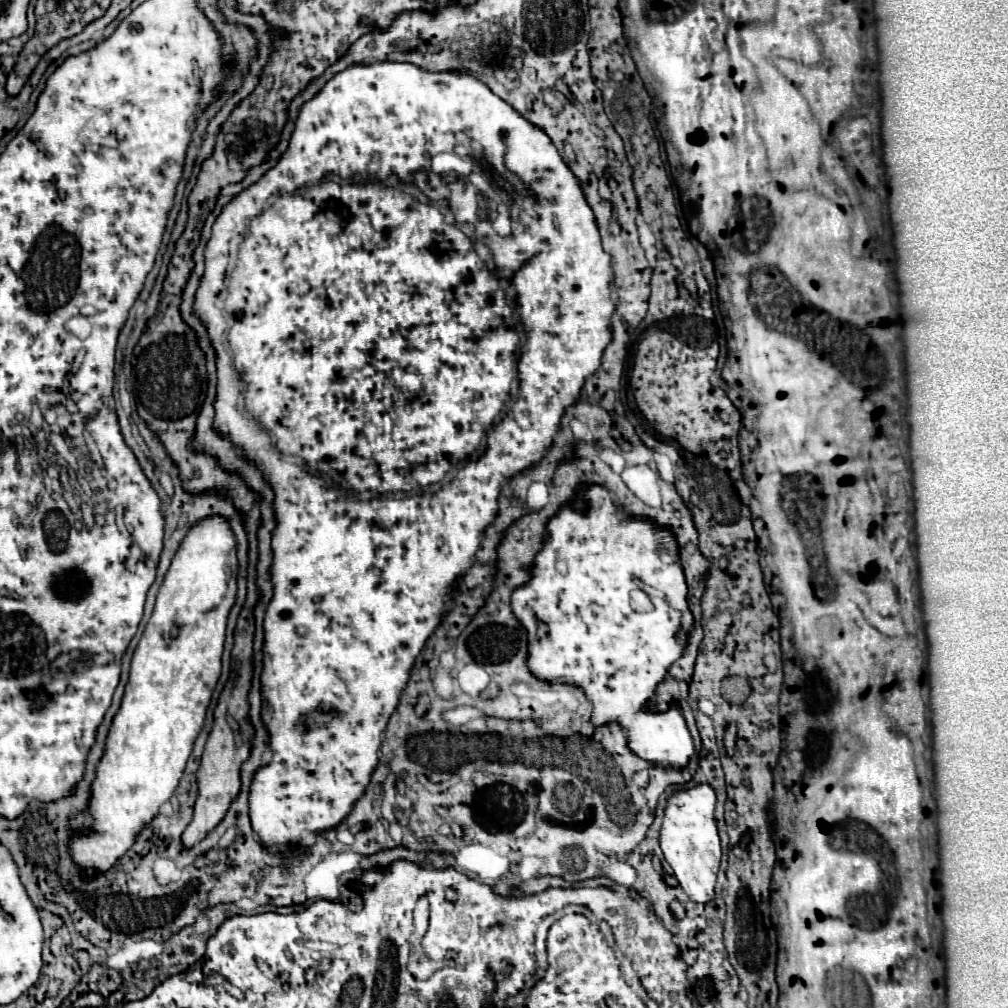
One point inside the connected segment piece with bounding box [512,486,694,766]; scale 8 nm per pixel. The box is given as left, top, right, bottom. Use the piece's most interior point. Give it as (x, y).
(580, 582)

